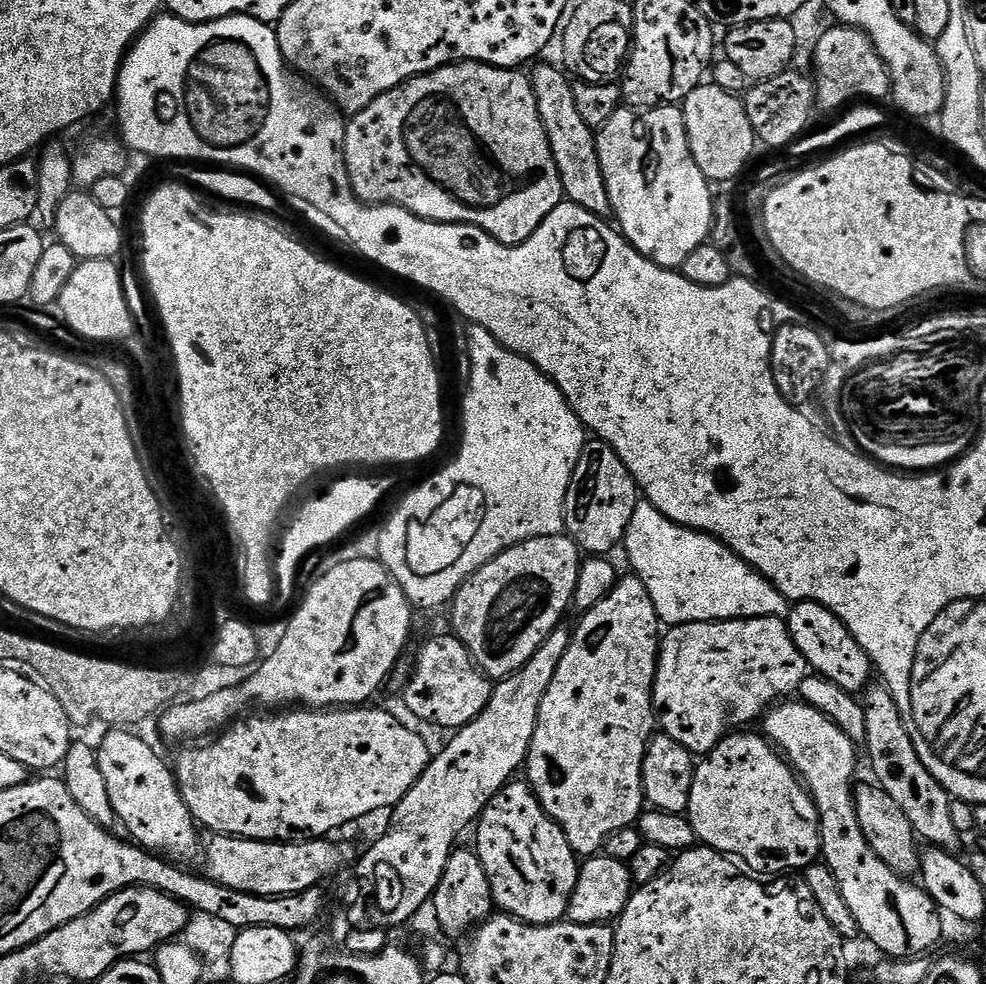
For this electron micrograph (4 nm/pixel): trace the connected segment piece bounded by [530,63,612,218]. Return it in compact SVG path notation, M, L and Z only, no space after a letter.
M537 63L536 69L530 72L532 89L538 102L538 114L562 178L562 190L567 203L582 206L590 214L601 218L612 216L610 194L606 190L606 178L602 174L602 162L596 149L596 132L578 114L578 105L574 103L573 81L567 71L555 68L552 64Z

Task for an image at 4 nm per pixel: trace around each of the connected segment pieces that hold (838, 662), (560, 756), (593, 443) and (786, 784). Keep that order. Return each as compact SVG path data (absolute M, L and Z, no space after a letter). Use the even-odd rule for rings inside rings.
M797 601L786 618L788 631L799 652L809 662L809 667L819 676L824 676L853 694L861 693L871 681L874 666L867 654L858 646L848 628L830 610L820 603Z
M621 575L608 595L597 599L594 603L596 605L581 618L580 625L574 628L570 646L566 650L566 654L562 654L562 662L558 662L554 682L550 682L550 690L546 690L546 694L542 698L534 738L530 742L526 761L527 783L535 792L536 797L540 799L540 804L546 810L548 817L564 831L572 851L580 858L597 855L603 849L604 843L610 838L610 834L623 828L633 827L646 808L644 787L642 786L642 762L648 749L648 741L652 739L654 729L658 724L652 707L652 684L656 681L656 657L660 655L662 621L654 610L654 602L650 602L650 598L646 594L646 586L642 586L642 582L636 575L627 575Z
M589 439L578 458L578 466L566 494L564 527L567 535L593 557L603 557L615 548L617 551L623 545L626 526L630 526L630 518L634 518L634 510L641 499L641 493L622 458L618 458L604 440Z
M744 734L725 736L718 747L707 753L696 765L686 815L694 826L697 841L745 865L748 863L753 868L751 871L756 874L784 874L787 873L784 872L787 868L808 868L817 863L821 855L820 815L812 795L808 793L792 765L763 735L740 735Z

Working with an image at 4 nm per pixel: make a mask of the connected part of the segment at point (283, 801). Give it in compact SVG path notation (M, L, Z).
M349 706L346 708L334 708L331 710L280 710L275 714L260 714L264 716L252 716L240 718L227 730L221 731L215 737L213 744L205 743L203 746L188 746L184 753L174 760L176 785L180 788L180 796L186 802L192 819L197 825L204 824L212 834L225 836L245 836L251 840L279 840L291 841L293 838L324 838L335 828L343 824L352 824L371 812L380 812L395 808L398 801L409 792L418 782L418 778L428 769L430 751L428 744L412 728L407 728L396 716L383 712L373 706Z

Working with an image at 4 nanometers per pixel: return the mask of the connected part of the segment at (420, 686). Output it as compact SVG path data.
M455 634L447 635L436 636L421 646L416 656L416 668L414 664L403 685L404 704L428 724L459 730L486 710L494 684L476 667L464 643Z

